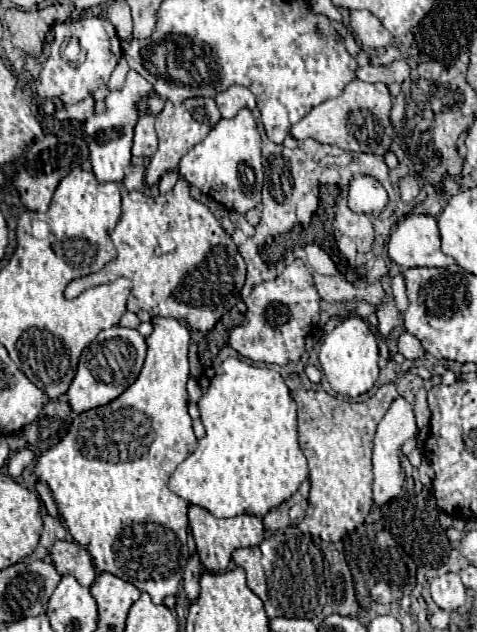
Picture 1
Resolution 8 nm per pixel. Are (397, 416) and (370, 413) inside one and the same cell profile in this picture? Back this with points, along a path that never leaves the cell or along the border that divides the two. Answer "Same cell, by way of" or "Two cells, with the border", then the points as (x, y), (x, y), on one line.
Two cells, with the border (372, 494), (372, 485), (374, 484), (372, 449), (377, 426), (383, 419), (383, 416), (389, 411), (393, 402), (400, 397)

